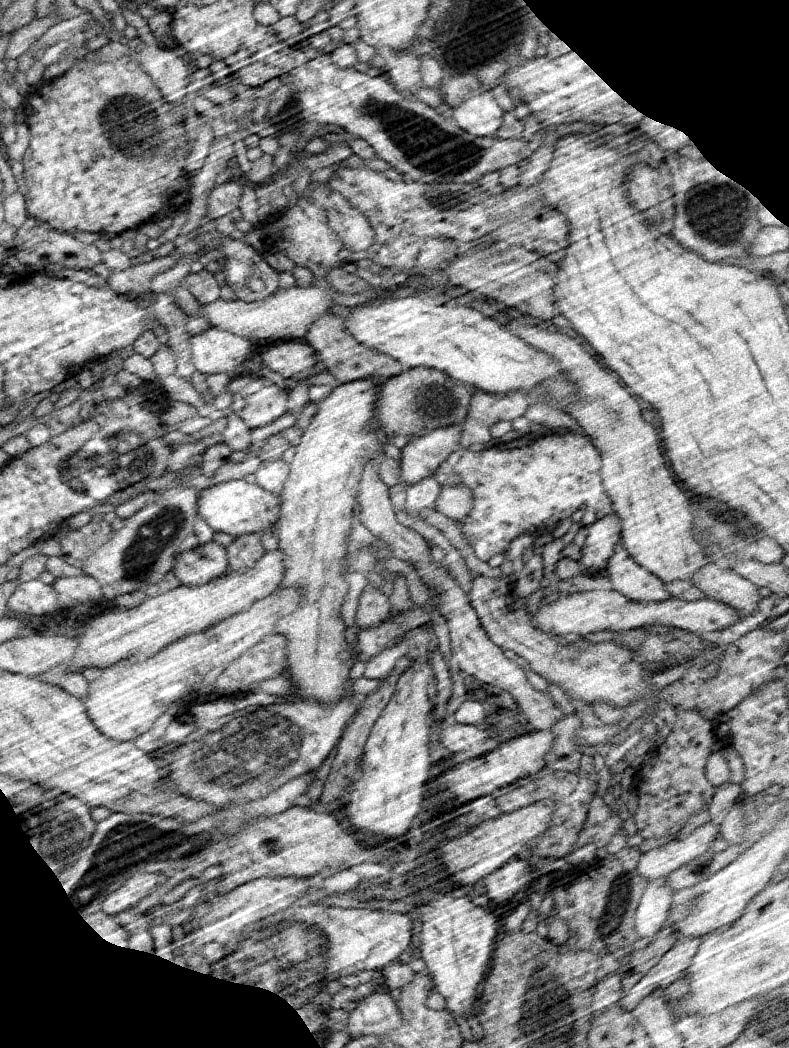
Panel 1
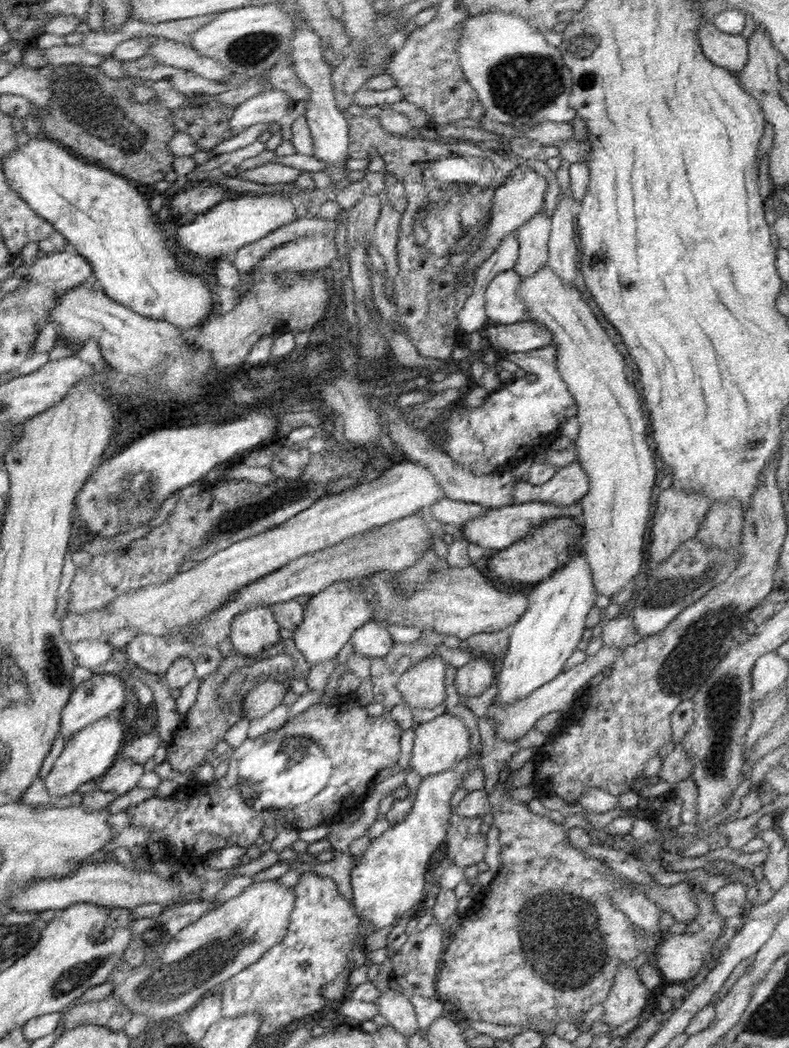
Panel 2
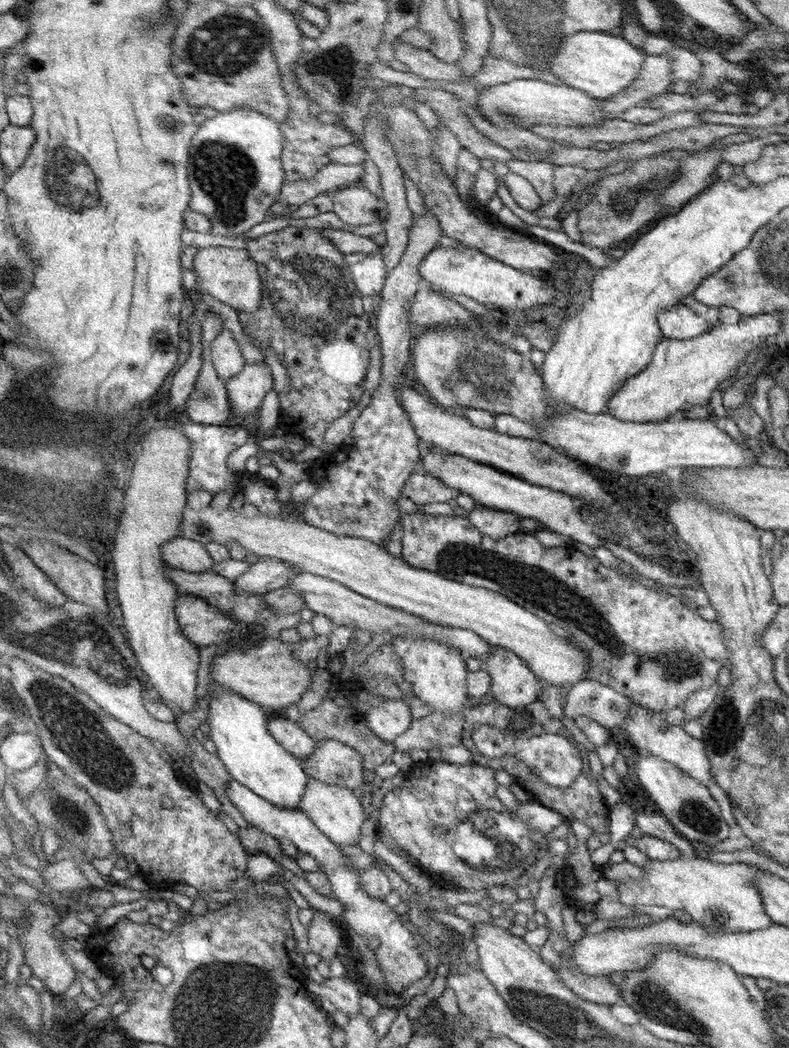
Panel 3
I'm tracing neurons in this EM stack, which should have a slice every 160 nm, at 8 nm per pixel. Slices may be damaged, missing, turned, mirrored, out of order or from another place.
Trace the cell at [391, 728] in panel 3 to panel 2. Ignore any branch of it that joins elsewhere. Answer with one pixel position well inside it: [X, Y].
[372, 640]

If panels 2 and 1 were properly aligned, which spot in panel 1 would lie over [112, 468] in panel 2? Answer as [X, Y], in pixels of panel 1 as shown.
[265, 776]

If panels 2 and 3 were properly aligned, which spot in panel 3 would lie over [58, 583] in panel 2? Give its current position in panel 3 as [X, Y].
[715, 642]

